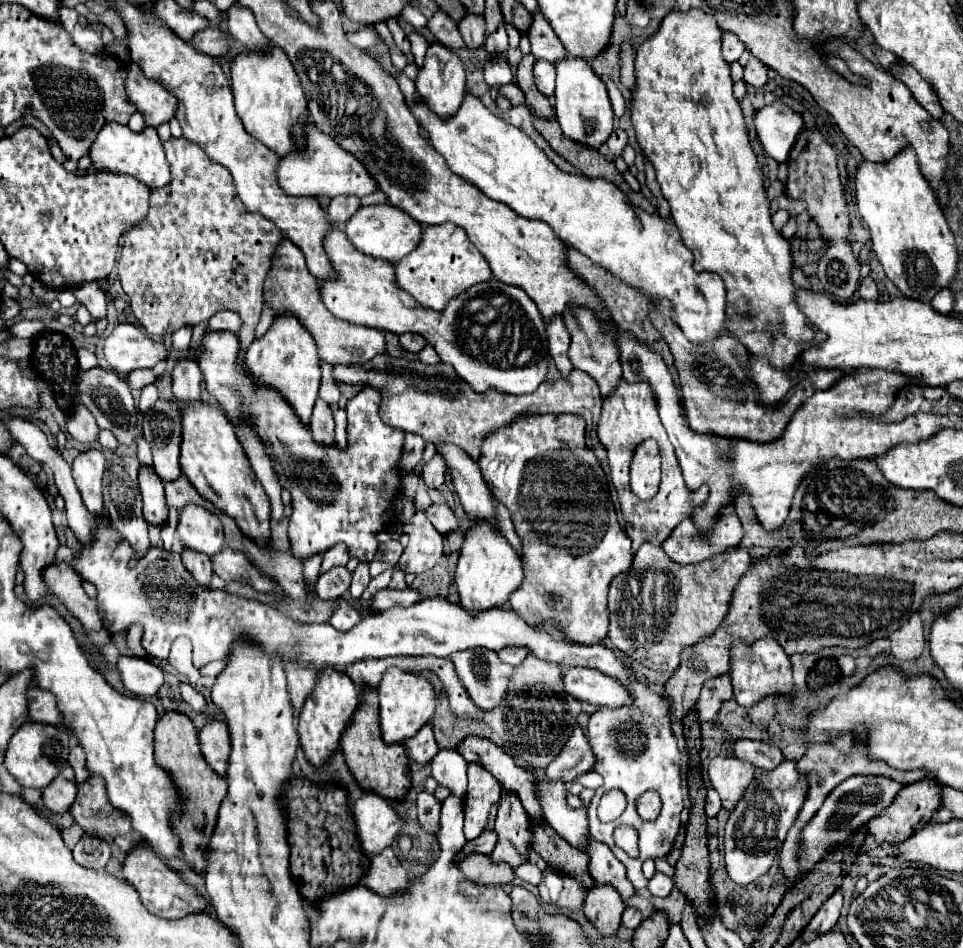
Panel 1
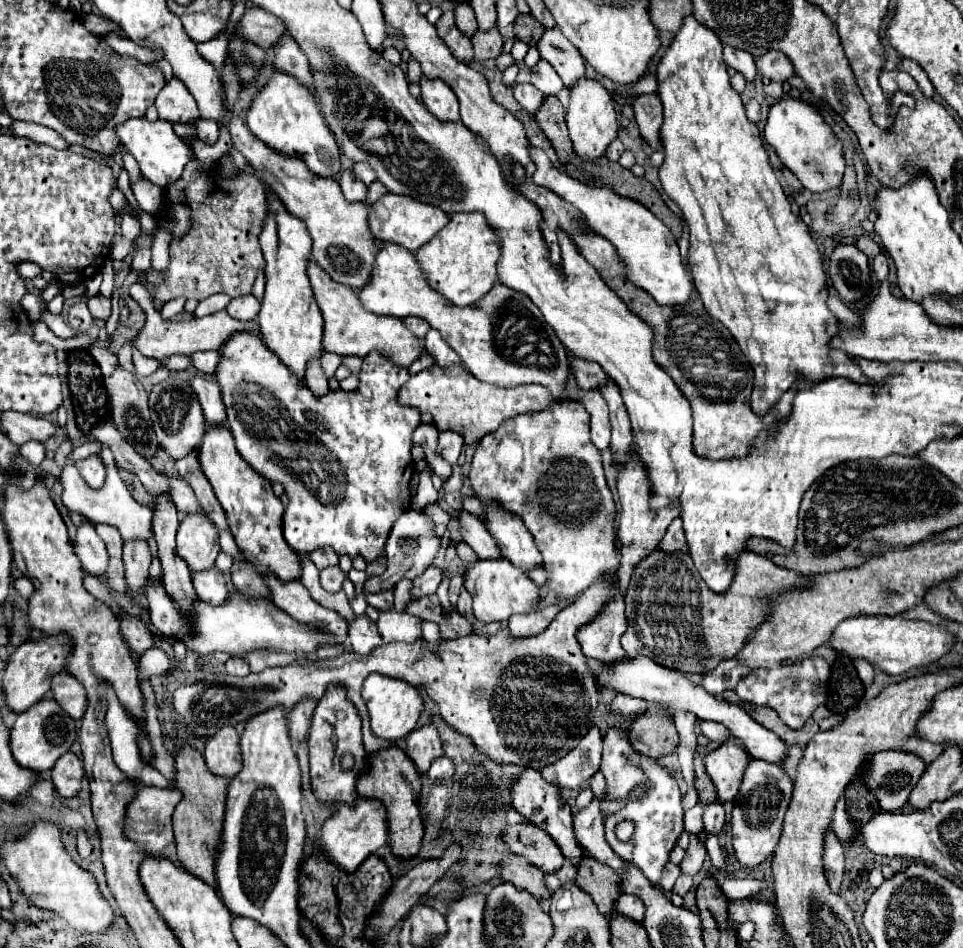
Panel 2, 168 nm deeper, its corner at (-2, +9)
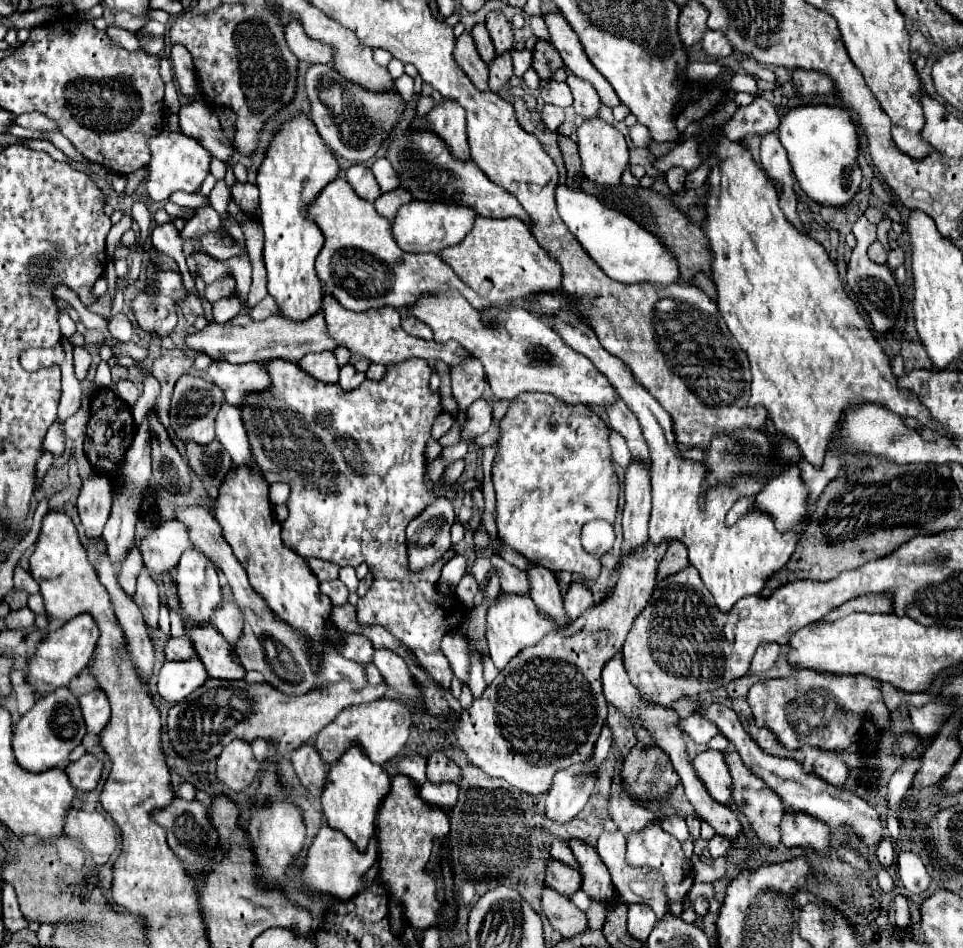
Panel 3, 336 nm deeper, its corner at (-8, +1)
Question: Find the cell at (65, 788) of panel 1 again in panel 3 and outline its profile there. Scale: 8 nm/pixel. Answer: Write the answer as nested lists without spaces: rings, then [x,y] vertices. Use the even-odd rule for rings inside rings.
[[[85,753],[79,761],[67,765],[69,781],[77,791],[93,791],[103,773],[103,761],[91,753]]]

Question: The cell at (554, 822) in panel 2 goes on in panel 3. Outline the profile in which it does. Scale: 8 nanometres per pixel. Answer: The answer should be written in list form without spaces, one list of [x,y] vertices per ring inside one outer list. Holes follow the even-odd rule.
[[[573,839],[569,841],[569,847],[571,851],[575,853],[579,865],[581,865],[581,875],[583,875],[583,891],[599,901],[599,903],[605,903],[605,901],[613,901],[613,897],[617,895],[615,889],[613,889],[613,881],[609,877],[609,871],[605,869],[603,861],[599,859],[597,851],[591,849],[589,845]]]

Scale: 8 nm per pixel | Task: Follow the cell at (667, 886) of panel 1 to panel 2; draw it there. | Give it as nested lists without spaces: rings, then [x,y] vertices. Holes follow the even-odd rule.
[[[679,875],[677,881],[675,881],[675,885],[673,885],[673,893],[685,897],[685,893],[687,893],[691,887],[693,887],[693,879],[691,879],[691,877],[685,877],[685,875]]]

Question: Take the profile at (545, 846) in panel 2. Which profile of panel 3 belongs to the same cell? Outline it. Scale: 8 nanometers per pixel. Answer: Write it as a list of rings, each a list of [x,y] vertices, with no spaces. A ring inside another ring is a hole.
[[[551,859],[547,863],[545,885],[557,889],[557,893],[561,893],[563,897],[571,897],[575,891],[581,889],[581,873],[561,861]]]

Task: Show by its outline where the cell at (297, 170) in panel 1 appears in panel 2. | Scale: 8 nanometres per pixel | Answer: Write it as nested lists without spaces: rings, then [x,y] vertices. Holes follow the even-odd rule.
[[[355,163],[355,165],[353,165],[353,171],[357,173],[357,177],[359,177],[365,185],[369,185],[371,181],[375,181],[373,169],[371,169],[369,165],[365,165],[365,163]]]

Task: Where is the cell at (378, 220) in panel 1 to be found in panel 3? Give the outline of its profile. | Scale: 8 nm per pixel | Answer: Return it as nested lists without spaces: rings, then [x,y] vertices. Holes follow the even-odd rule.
[[[411,201],[403,205],[393,221],[393,235],[397,245],[409,253],[439,253],[445,247],[457,245],[471,229],[477,213],[461,205],[443,205],[427,201]]]

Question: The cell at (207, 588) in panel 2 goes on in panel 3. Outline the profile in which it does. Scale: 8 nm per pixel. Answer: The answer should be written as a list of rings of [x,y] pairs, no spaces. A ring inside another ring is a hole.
[[[223,603],[211,623],[231,645],[235,645],[241,639],[241,629],[243,629],[243,613],[237,609],[235,603]]]

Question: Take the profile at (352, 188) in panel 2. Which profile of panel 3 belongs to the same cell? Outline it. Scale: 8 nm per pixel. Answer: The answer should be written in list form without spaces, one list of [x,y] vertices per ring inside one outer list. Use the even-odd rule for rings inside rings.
[[[369,163],[353,165],[351,169],[345,171],[345,179],[353,185],[353,189],[357,191],[357,195],[361,199],[375,201],[381,195],[381,189],[377,185],[377,179],[373,177],[373,171],[371,171],[371,165]]]

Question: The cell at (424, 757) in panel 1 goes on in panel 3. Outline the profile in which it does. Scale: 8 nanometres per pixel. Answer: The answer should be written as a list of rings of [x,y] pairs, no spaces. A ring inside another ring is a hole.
[[[435,751],[427,759],[427,779],[433,783],[461,785],[461,769],[449,757],[445,757],[441,751]]]

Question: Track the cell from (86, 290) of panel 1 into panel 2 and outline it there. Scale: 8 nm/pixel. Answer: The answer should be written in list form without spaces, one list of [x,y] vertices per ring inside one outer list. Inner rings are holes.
[[[95,295],[89,299],[89,311],[93,317],[107,321],[111,315],[111,301],[105,299],[103,295]]]

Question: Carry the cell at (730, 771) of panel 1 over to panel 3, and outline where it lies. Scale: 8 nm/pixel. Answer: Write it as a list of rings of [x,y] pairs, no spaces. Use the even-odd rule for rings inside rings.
[[[705,749],[691,757],[691,765],[705,789],[717,803],[727,803],[731,797],[731,775],[721,751]]]

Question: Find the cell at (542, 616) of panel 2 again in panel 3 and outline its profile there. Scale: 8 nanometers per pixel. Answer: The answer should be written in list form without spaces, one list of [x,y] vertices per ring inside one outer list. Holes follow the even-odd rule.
[[[573,581],[569,585],[569,591],[565,593],[565,611],[571,617],[571,621],[575,621],[585,609],[589,609],[595,601],[593,601],[593,593],[589,589],[589,585]]]

